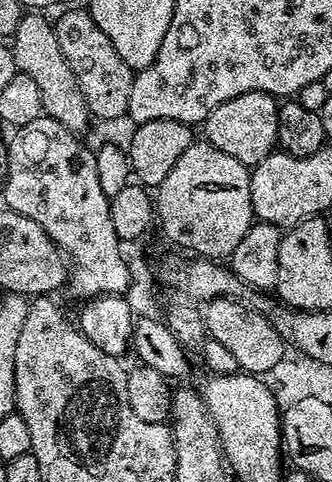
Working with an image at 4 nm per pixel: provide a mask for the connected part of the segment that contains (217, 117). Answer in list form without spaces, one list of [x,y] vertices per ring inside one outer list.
[[[267,92],[238,94],[238,98],[230,98],[222,102],[222,106],[210,110],[202,125],[203,139],[222,150],[222,154],[230,154],[230,158],[238,158],[238,162],[255,166],[277,151],[279,109],[277,97]]]

